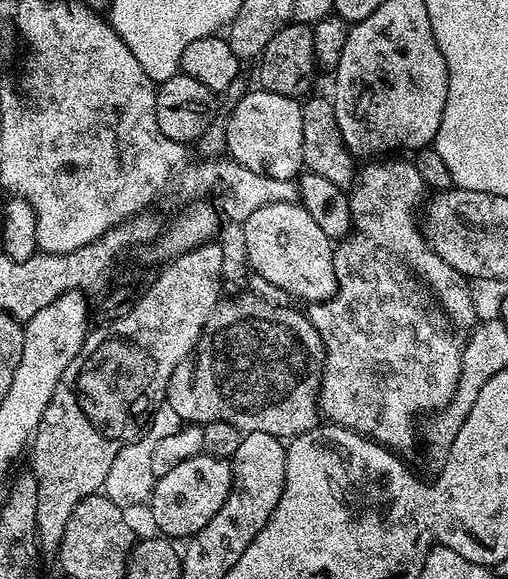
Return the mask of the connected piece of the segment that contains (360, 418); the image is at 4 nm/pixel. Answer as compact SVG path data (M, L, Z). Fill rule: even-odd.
M387 157L382 161L368 162L364 167L367 168L358 172L349 191L353 234L335 247L335 272L339 288L335 290L332 299L310 304L305 314L323 342L325 370L323 384L319 388L322 418L328 424L347 427L385 448L404 453L415 441L415 422L419 415L439 412L453 397L458 378L461 377L463 347L460 340L458 343L445 328L438 327L407 296L407 291L399 280L399 270L403 266L410 266L421 278L427 279L432 293L439 298L440 305L455 323L474 324L475 303L467 288L467 276L457 273L453 265L445 265L445 261L437 257L437 253L423 238L417 216L425 199L425 185L414 162L407 157ZM375 367L380 367L387 375L375 375Z

